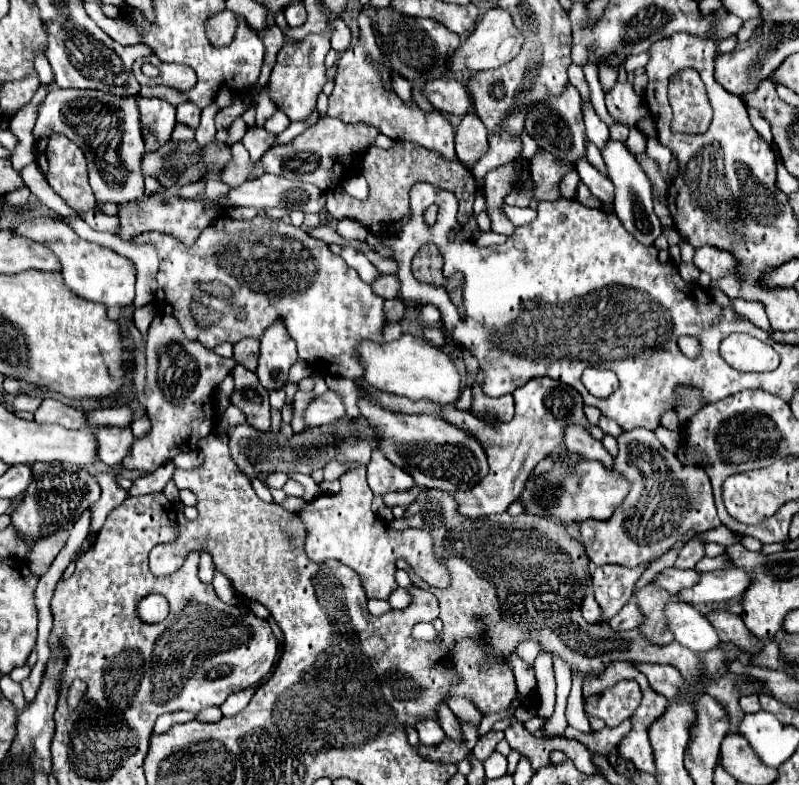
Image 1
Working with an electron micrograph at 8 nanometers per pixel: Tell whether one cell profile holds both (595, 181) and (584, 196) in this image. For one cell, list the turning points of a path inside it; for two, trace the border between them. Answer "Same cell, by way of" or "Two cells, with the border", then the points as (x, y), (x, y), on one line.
Two cells, with the border (581, 182), (586, 184), (586, 187), (590, 190), (590, 193), (592, 193), (592, 195), (595, 198), (598, 198), (601, 202), (604, 203)

